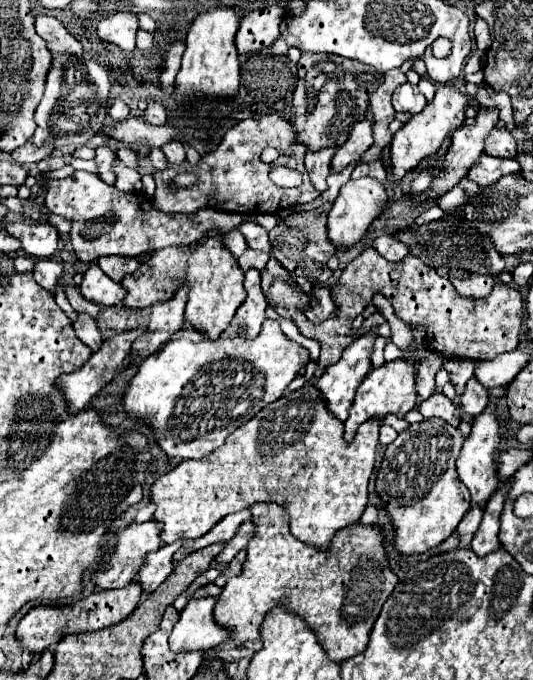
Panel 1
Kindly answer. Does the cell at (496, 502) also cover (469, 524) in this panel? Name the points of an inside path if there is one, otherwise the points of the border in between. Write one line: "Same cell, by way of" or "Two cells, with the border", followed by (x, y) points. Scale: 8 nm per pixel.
Two cells, with the border (469, 548), (474, 533), (476, 533), (476, 531), (478, 530), (482, 517), (484, 516), (485, 506)

